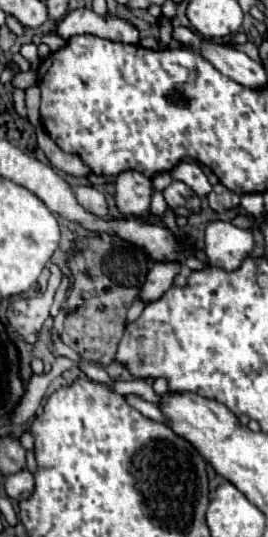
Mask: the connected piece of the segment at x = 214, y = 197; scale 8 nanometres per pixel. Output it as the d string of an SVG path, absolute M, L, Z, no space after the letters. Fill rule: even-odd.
M215 184L213 190L207 194L207 200L209 200L209 206L221 214L221 212L227 212L227 210L233 210L239 206L239 194L231 192L229 188L225 188L223 184Z

